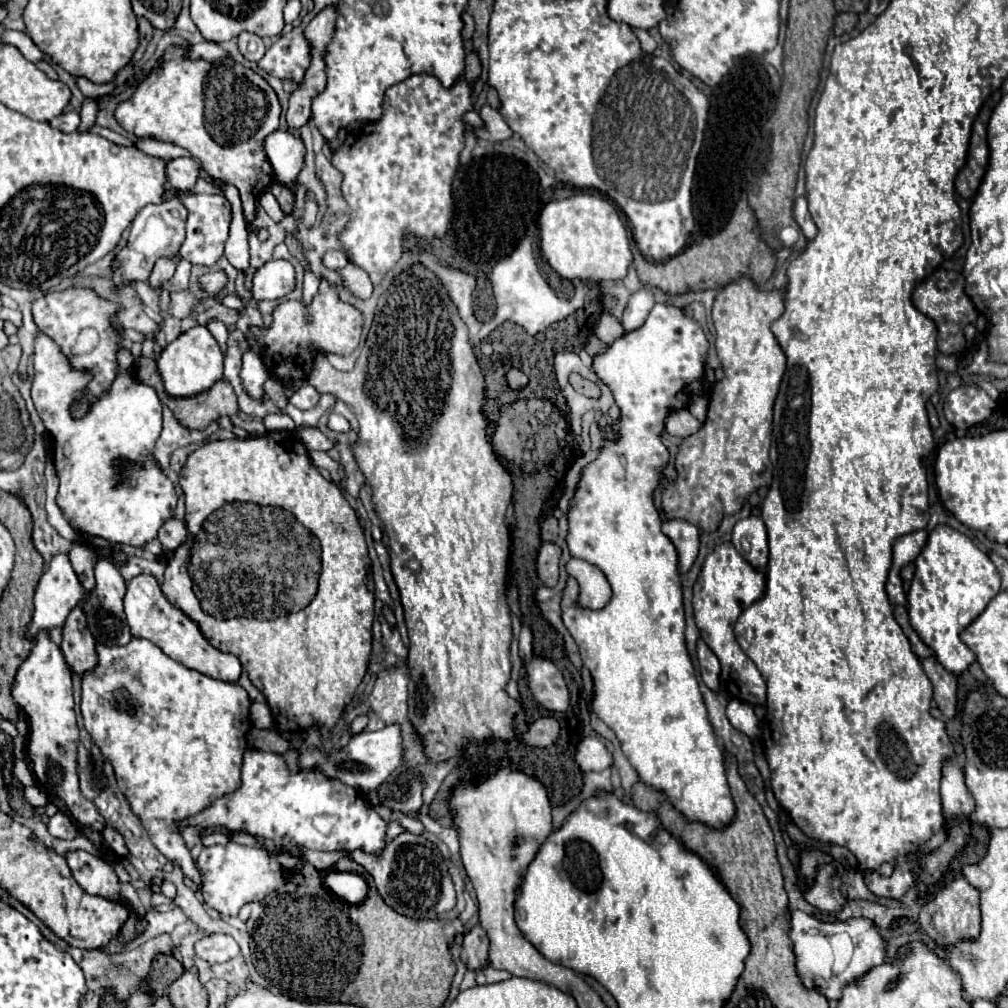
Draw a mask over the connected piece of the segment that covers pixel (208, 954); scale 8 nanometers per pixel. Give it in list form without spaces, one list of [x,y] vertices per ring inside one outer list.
[[[210,934],[194,944],[194,952],[206,962],[226,962],[234,958],[240,952],[240,948],[232,936]]]

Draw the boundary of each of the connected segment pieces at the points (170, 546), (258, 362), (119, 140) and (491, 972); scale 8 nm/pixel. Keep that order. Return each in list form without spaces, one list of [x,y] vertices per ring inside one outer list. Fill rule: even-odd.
[[[176,518],[168,520],[158,532],[158,540],[162,542],[166,552],[174,552],[186,540],[186,536],[188,536],[186,526],[182,522],[178,522]]]
[[[246,350],[242,356],[242,370],[240,370],[240,380],[246,390],[246,394],[252,400],[264,400],[264,382],[266,382],[266,366],[262,360],[260,350]]]
[[[94,124],[94,126],[92,126],[92,132],[94,132],[94,134],[98,134],[98,136],[104,136],[104,138],[108,138],[108,140],[116,142],[116,144],[126,144],[126,146],[132,146],[132,140],[130,140],[130,138],[124,138],[124,136],[116,134],[114,130],[102,128],[102,126],[98,126],[98,124]]]
[[[488,966],[486,970],[482,970],[482,972],[478,972],[478,978],[476,978],[476,982],[482,986],[482,984],[494,984],[500,981],[507,980],[511,978],[512,975],[504,970],[496,970],[492,968],[492,966]]]

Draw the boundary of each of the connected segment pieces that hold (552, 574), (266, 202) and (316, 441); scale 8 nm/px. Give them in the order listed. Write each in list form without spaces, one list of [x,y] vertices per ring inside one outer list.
[[[542,542],[540,554],[538,554],[538,562],[536,562],[536,570],[538,570],[538,578],[548,588],[554,588],[558,584],[560,556],[562,556],[562,548],[560,546],[556,546],[552,542]]]
[[[262,194],[260,198],[260,206],[268,212],[268,216],[274,220],[274,222],[280,222],[284,218],[284,212],[280,208],[280,204],[276,202],[276,198],[272,198],[272,194]]]
[[[296,428],[294,434],[304,442],[304,446],[308,450],[330,450],[330,448],[334,448],[334,440],[320,434],[320,430],[308,430],[308,428],[300,430],[300,428]]]

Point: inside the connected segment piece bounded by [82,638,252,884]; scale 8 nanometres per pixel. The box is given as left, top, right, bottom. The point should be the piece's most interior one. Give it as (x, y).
(176, 738)

